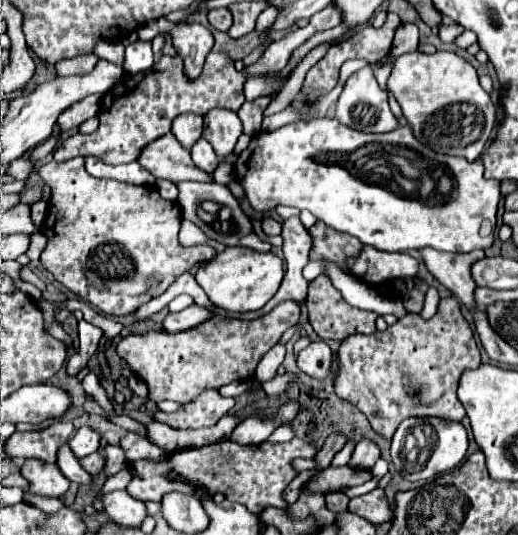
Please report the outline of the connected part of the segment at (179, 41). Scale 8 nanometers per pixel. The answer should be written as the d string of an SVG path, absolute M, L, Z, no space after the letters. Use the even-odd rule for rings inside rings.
M155 19L137 31L139 39L145 41L151 41L157 33L169 33L173 37L173 47L185 61L185 73L189 77L197 77L213 47L211 29L197 23L167 23L165 19Z

